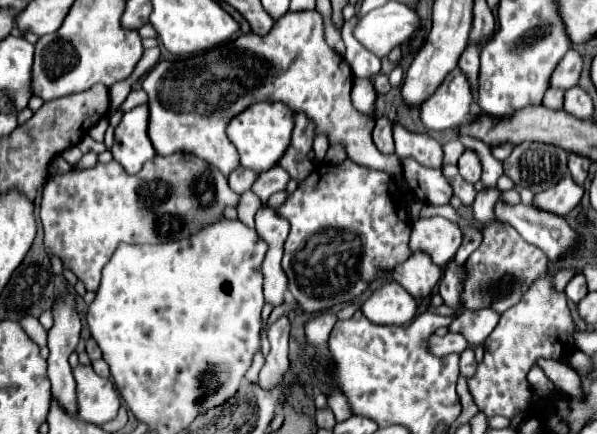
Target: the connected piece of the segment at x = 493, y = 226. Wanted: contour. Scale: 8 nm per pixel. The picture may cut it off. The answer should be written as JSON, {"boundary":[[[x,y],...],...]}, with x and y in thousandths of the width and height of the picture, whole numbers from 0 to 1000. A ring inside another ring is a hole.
{"boundary":[[[827,509],[807,528],[807,560],[804,569],[784,592],[781,620],[784,643],[774,671],[774,707],[784,712],[811,712],[821,707],[834,721],[844,721],[858,703],[864,703],[884,657],[901,643],[918,620],[915,583],[901,569],[881,560],[871,537],[841,509]]]}

